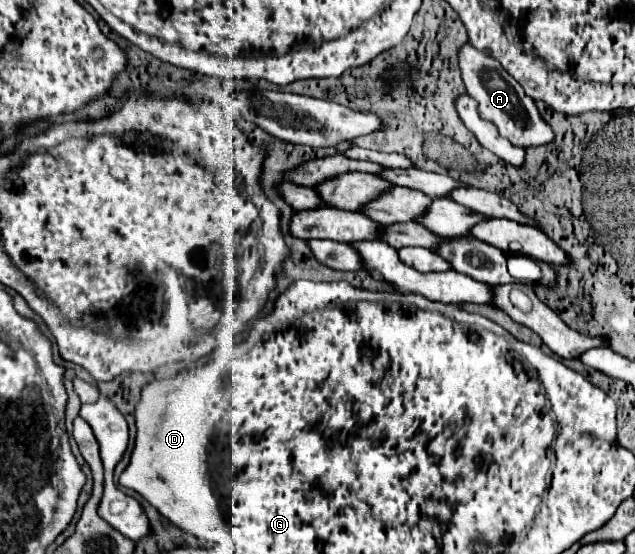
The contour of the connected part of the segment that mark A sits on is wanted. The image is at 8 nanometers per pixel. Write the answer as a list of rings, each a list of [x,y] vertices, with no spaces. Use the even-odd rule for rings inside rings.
[[[464,45],[460,49],[460,71],[466,83],[468,95],[478,103],[480,117],[494,123],[502,137],[506,137],[516,147],[540,147],[554,141],[552,127],[542,119],[532,97],[524,93],[524,89],[504,71],[502,65],[496,63],[490,55],[474,49],[472,45]]]

